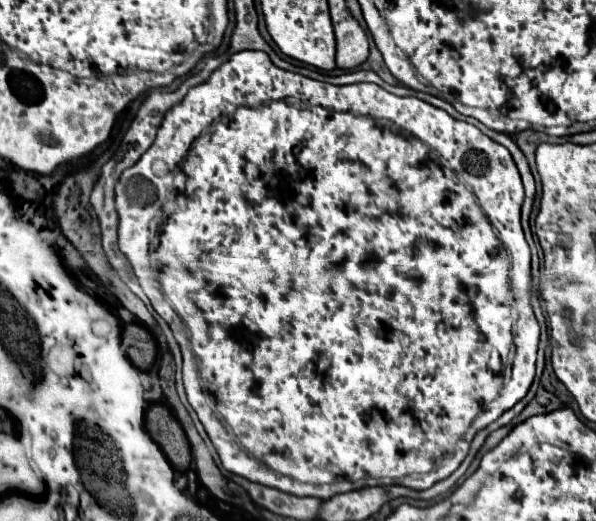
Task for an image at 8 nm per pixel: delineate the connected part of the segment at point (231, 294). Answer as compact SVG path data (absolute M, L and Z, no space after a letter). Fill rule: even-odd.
M257 50L233 54L203 84L191 88L181 102L171 106L163 114L161 126L151 148L131 168L123 170L115 184L115 210L119 216L117 244L121 254L129 260L143 292L151 300L151 306L169 324L175 340L181 346L183 386L187 392L187 400L197 412L227 472L263 486L279 488L281 492L323 500L352 490L392 484L402 485L411 490L427 490L435 482L439 482L439 478L449 476L459 468L459 464L469 452L475 432L487 428L505 410L509 410L525 398L535 378L539 324L529 302L531 258L519 222L521 202L524 201L525 193L521 176L513 164L515 162L505 146L493 142L479 128L467 122L459 122L451 118L447 112L419 98L399 98L395 94L389 94L381 86L367 82L351 86L333 86L317 82L301 74L293 74L273 66L269 56ZM329 150L343 152L335 154L335 160L329 160ZM177 170L181 170L183 176L175 176L173 182L173 172ZM429 472L433 474L433 478L425 478Z

